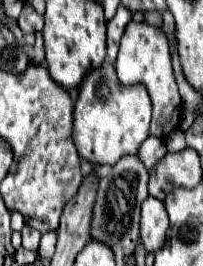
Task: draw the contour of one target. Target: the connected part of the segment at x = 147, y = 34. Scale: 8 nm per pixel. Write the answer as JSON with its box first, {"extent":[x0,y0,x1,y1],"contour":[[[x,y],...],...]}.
{"extent":[115,21,181,139],"contour":[[[131,21],[121,37],[115,69],[123,85],[143,83],[147,87],[149,97],[153,101],[153,133],[151,135],[165,139],[169,133],[173,133],[181,123],[181,97],[179,97],[175,73],[173,73],[171,51],[169,51],[169,41],[165,33],[159,27],[153,27],[145,21],[143,23]]]}

